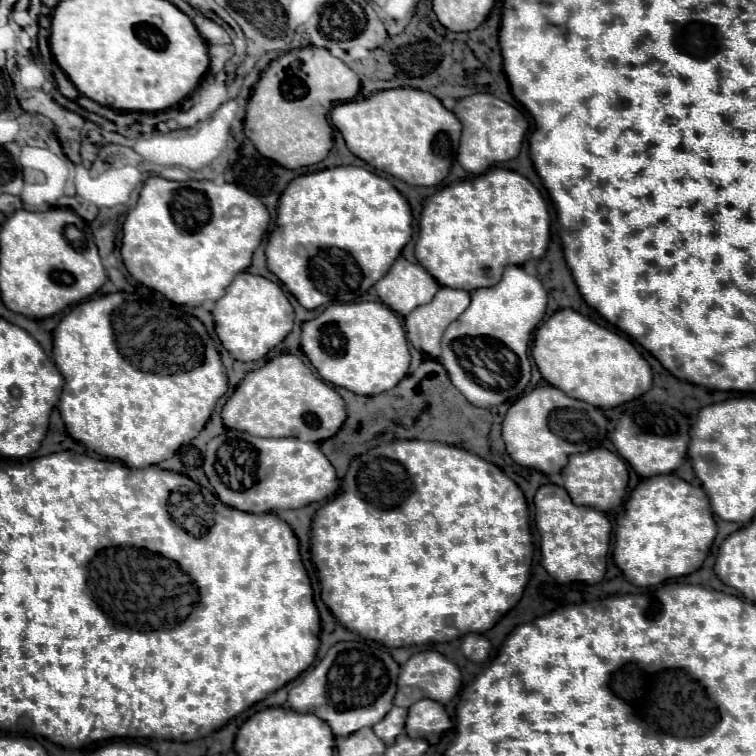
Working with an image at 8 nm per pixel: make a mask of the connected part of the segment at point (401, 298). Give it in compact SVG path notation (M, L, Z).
M398 258L388 274L374 284L378 298L396 314L406 316L414 308L428 304L438 292L440 284L422 268L406 258Z

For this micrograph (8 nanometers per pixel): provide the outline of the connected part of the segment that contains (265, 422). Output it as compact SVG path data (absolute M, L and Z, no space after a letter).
M280 354L262 368L252 370L238 384L232 398L222 408L226 428L252 432L258 438L300 438L322 442L332 438L346 420L344 400L336 390L312 374L294 354Z

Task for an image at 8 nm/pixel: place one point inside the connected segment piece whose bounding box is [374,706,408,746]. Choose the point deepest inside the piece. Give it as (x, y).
(393, 724)

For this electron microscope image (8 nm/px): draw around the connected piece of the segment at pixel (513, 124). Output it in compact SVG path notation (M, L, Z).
M466 96L456 102L452 108L456 118L462 122L462 138L456 160L470 174L484 174L492 164L506 162L518 156L524 134L528 132L528 122L522 112L504 100L496 100L496 96Z

